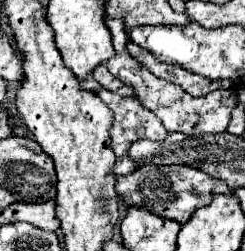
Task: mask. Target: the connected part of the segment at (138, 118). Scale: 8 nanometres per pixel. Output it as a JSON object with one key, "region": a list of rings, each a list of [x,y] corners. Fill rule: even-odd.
{"region":[[[88,78],[80,84],[80,88],[84,90],[90,90],[94,94],[98,94],[106,106],[112,110],[114,114],[114,124],[110,128],[111,147],[116,152],[116,164],[114,164],[114,174],[116,176],[126,176],[130,172],[134,172],[134,162],[128,158],[128,146],[134,142],[134,140],[142,140],[142,138],[150,138],[150,140],[164,140],[166,138],[166,128],[162,126],[162,122],[158,120],[158,116],[154,116],[154,112],[150,112],[148,108],[144,108],[140,104],[140,100],[136,96],[130,96],[130,98],[124,98],[124,96],[118,96],[106,88],[102,88],[94,78]]]}

